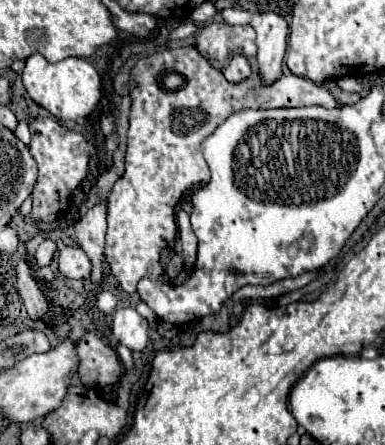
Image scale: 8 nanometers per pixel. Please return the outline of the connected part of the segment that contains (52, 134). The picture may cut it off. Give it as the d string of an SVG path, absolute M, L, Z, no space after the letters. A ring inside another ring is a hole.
M31 117L29 129L31 129L29 149L39 165L37 185L31 193L31 197L33 197L31 219L49 223L49 221L55 221L59 213L69 209L69 201L71 201L73 191L87 177L89 159L95 153L95 145L91 141L87 141L81 133L59 125L51 117Z

